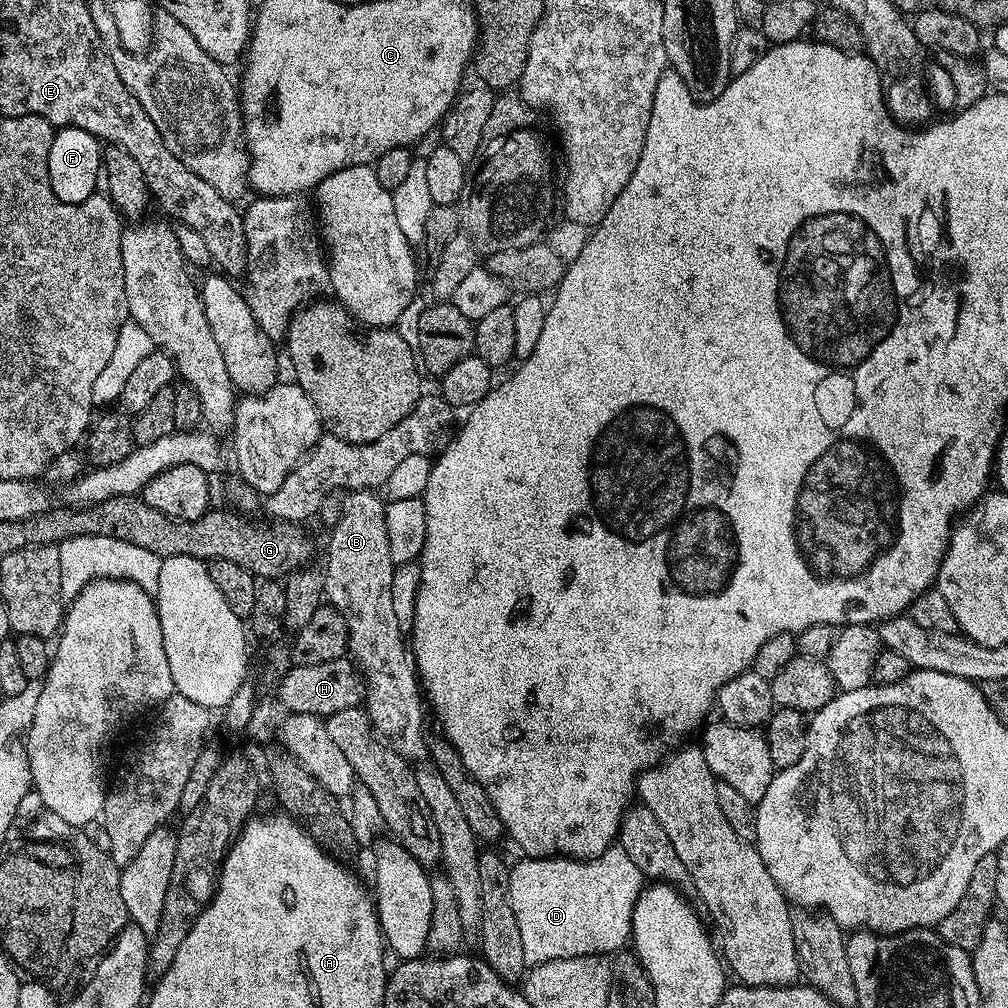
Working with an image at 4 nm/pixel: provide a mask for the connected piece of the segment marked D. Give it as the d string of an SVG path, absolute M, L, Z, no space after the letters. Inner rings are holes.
M613 846L604 851L600 856L592 860L574 860L571 858L520 858L517 864L513 863L510 868L510 890L508 891L508 901L514 910L514 918L518 918L518 934L522 934L522 954L529 965L552 962L555 959L574 958L575 956L594 955L603 957L608 952L616 952L623 944L629 943L632 935L632 915L634 906L638 902L641 892L646 887L646 877L634 866L634 861L626 850L619 846Z

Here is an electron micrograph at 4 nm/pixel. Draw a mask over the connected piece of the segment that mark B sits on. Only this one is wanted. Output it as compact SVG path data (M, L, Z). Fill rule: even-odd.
M356 490L347 497L345 502L344 513L338 520L337 524L330 528L330 534L332 537L328 540L328 561L324 564L324 570L322 570L322 577L324 582L324 596L326 597L327 603L331 607L337 608L342 614L342 618L346 622L348 627L348 651L347 655L351 657L357 668L360 670L361 676L364 677L366 685L366 711L368 717L372 719L372 728L376 732L377 736L388 745L389 748L404 757L409 762L420 762L416 760L425 759L428 756L428 740L426 735L424 736L424 708L426 712L426 700L422 695L422 685L420 683L420 677L416 674L416 662L412 659L412 653L409 645L406 643L406 632L400 629L402 624L402 617L398 614L394 614L394 607L392 598L392 583L394 582L394 574L392 559L390 558L390 546L386 539L386 514L384 513L385 501L379 500L376 497L377 493L372 490Z

